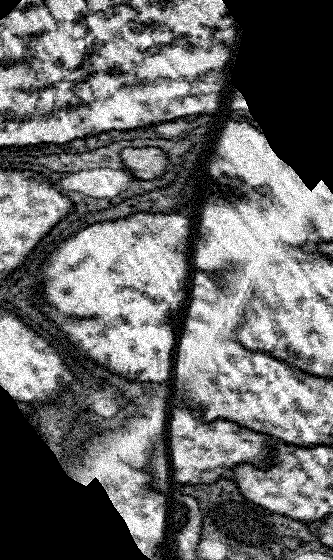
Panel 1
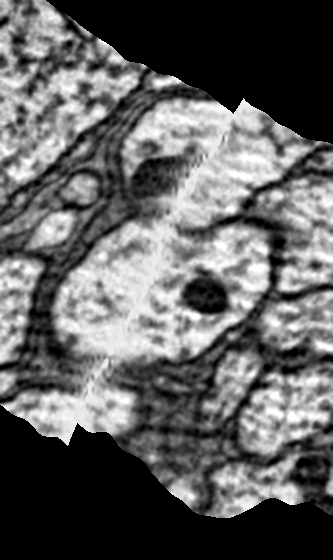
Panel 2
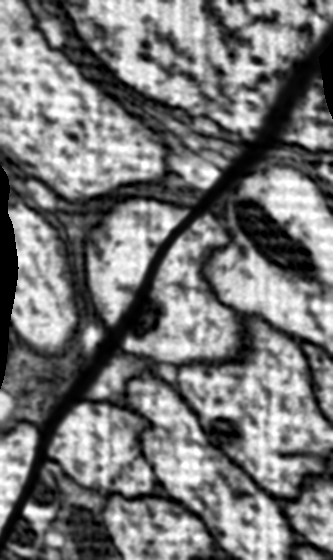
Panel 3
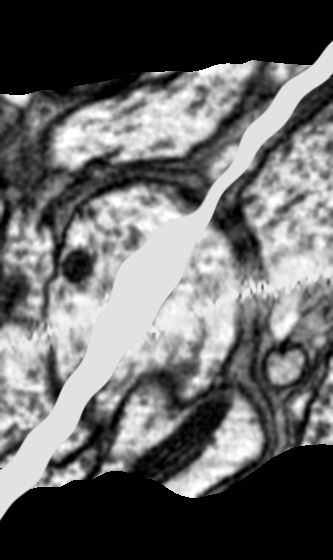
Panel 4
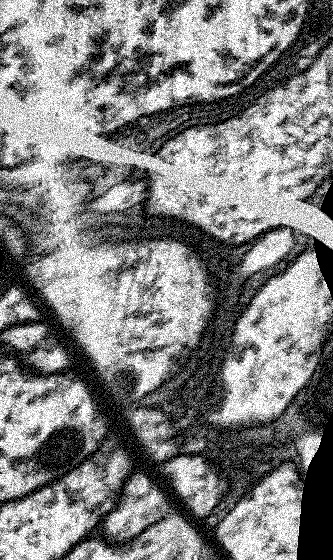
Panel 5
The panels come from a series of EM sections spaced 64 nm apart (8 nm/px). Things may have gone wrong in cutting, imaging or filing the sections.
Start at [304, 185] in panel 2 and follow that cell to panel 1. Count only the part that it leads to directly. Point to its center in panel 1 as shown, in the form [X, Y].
[307, 310]

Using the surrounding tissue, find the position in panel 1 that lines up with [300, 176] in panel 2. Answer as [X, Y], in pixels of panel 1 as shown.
[318, 252]

